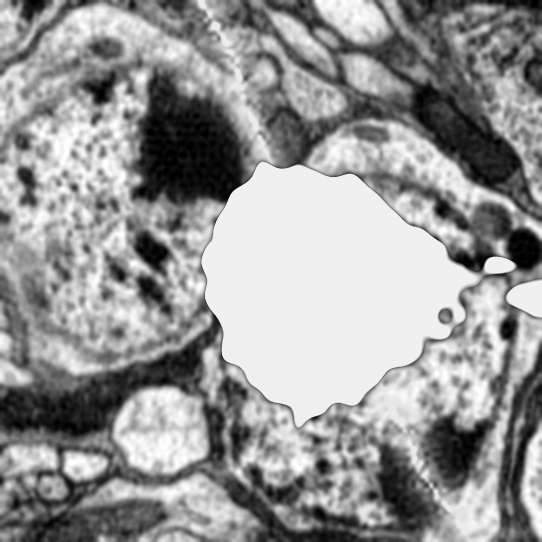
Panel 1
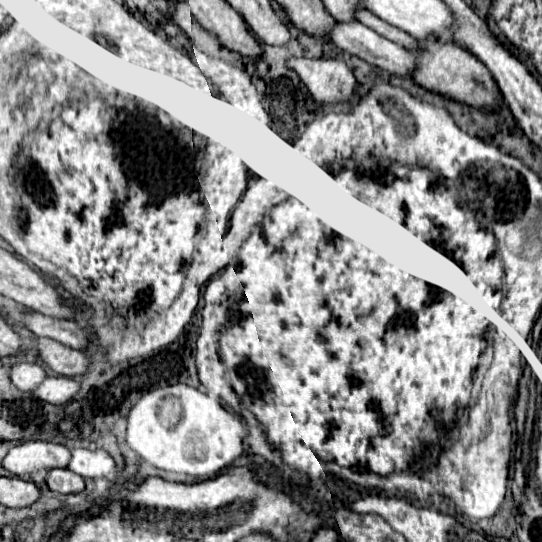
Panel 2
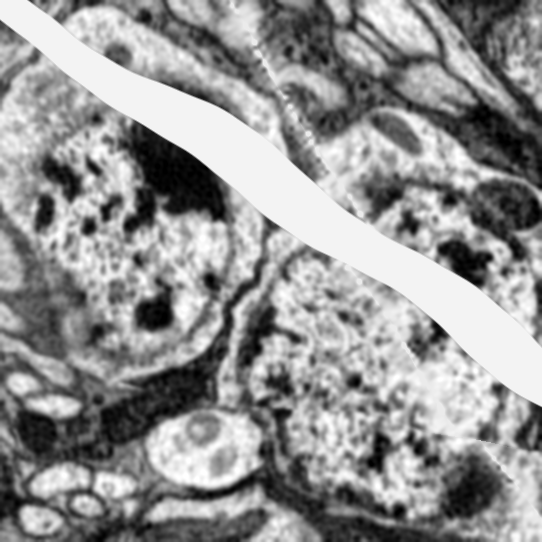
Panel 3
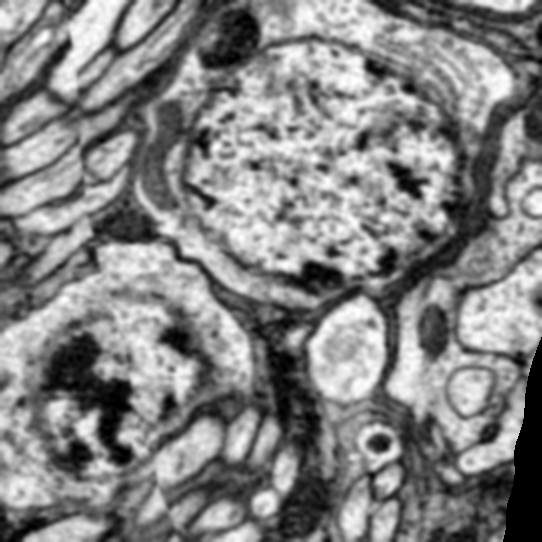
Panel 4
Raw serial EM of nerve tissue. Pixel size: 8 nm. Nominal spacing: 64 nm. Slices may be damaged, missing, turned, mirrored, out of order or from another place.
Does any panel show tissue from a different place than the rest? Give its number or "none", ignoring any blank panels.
none

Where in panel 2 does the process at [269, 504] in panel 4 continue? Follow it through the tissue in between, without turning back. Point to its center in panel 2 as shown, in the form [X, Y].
[28, 377]

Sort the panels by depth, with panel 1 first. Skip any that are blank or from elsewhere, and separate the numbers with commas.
1, 3, 2, 4

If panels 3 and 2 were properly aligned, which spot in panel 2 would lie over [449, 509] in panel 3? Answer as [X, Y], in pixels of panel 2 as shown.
[407, 470]

